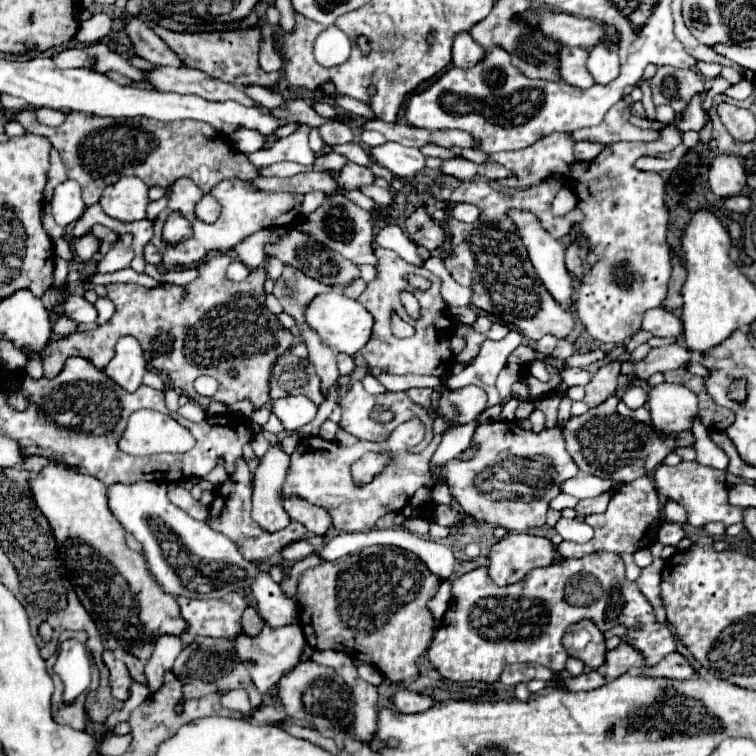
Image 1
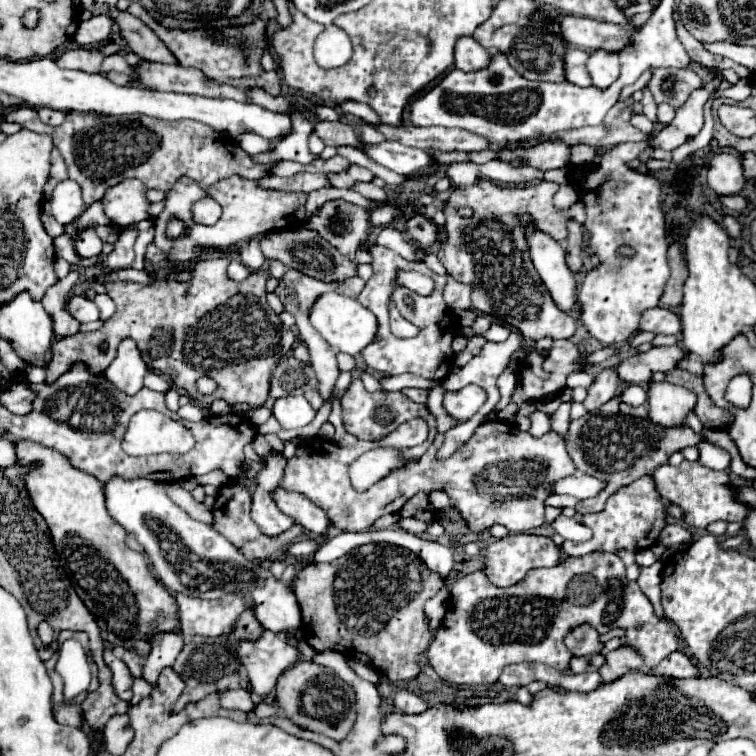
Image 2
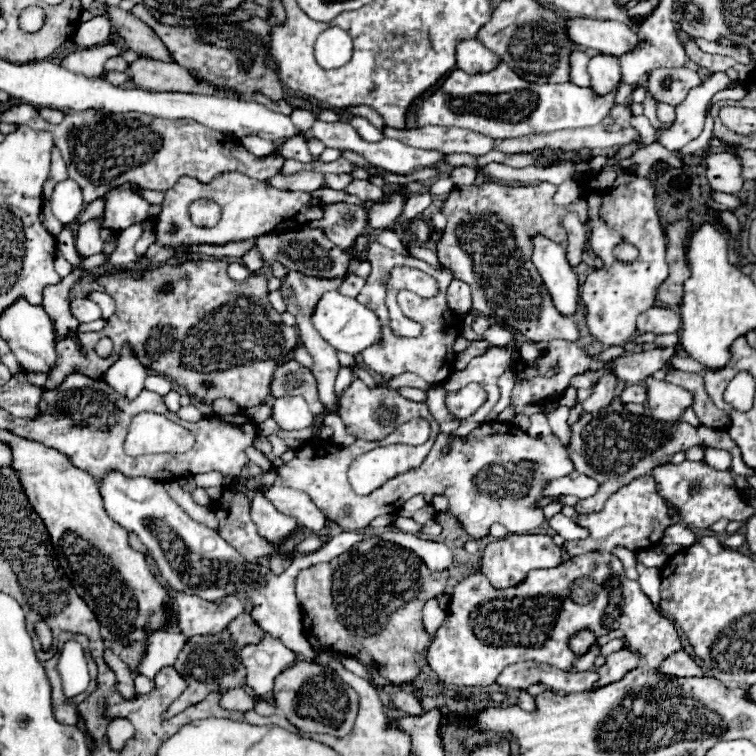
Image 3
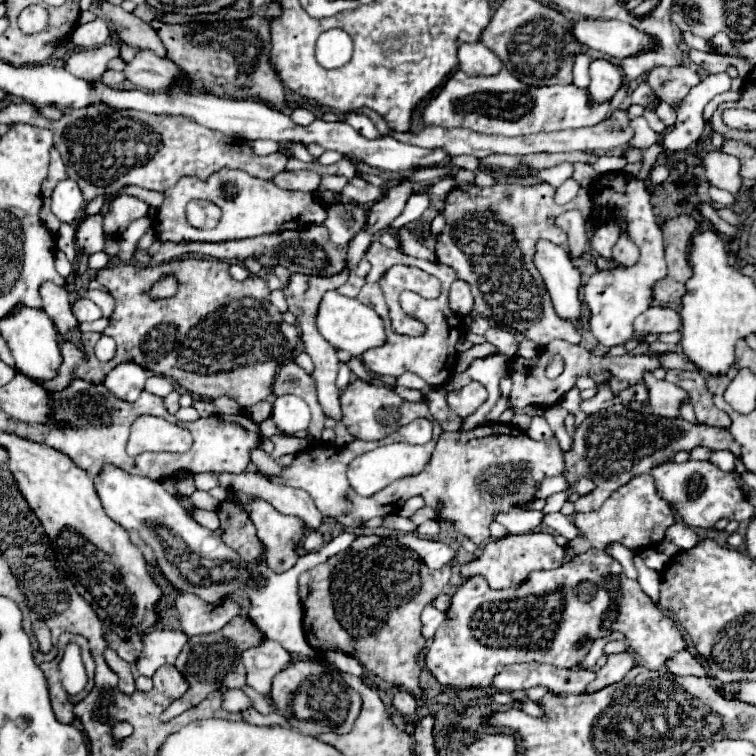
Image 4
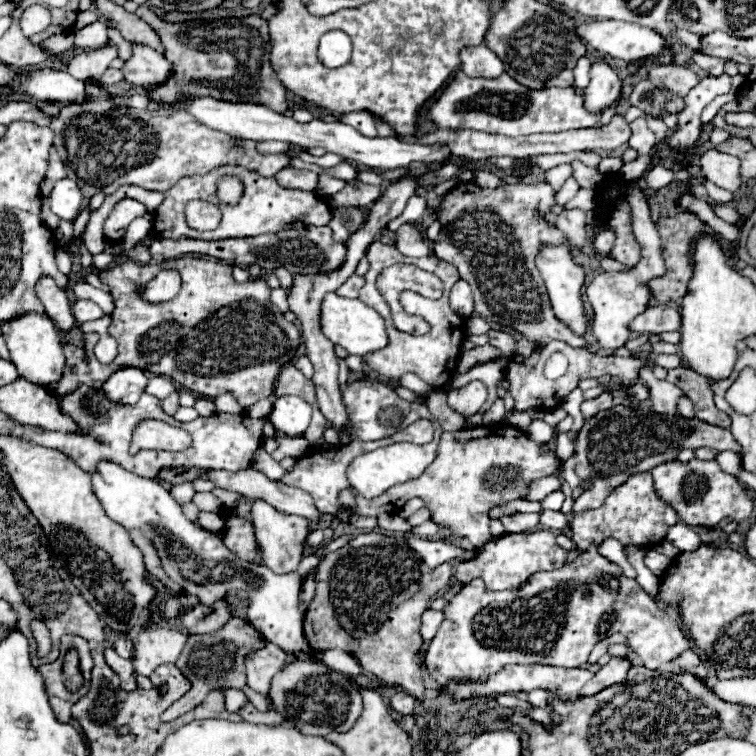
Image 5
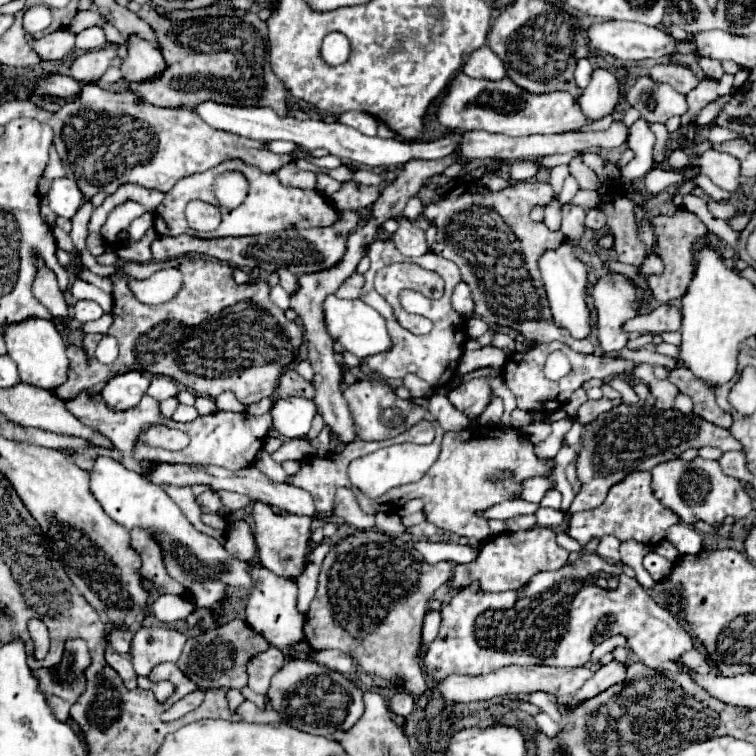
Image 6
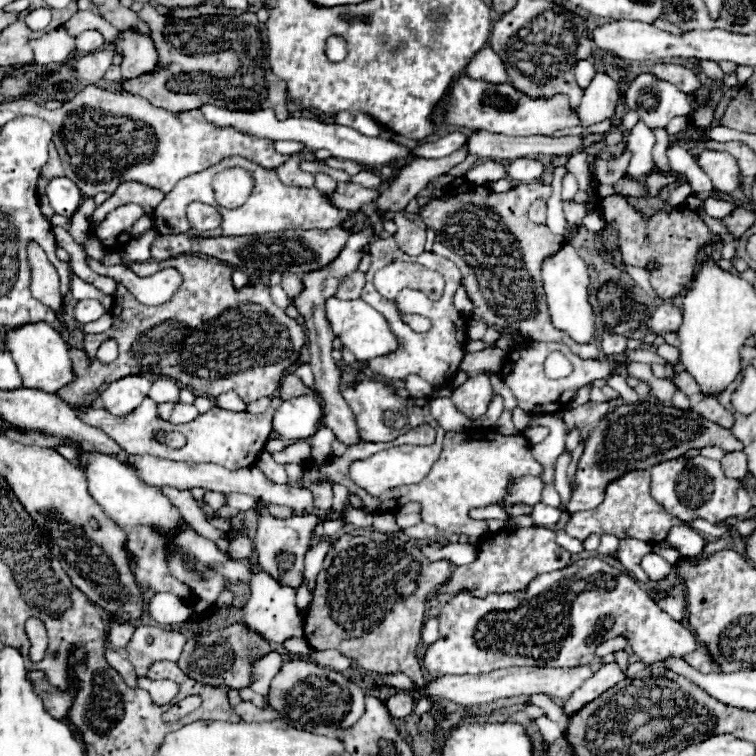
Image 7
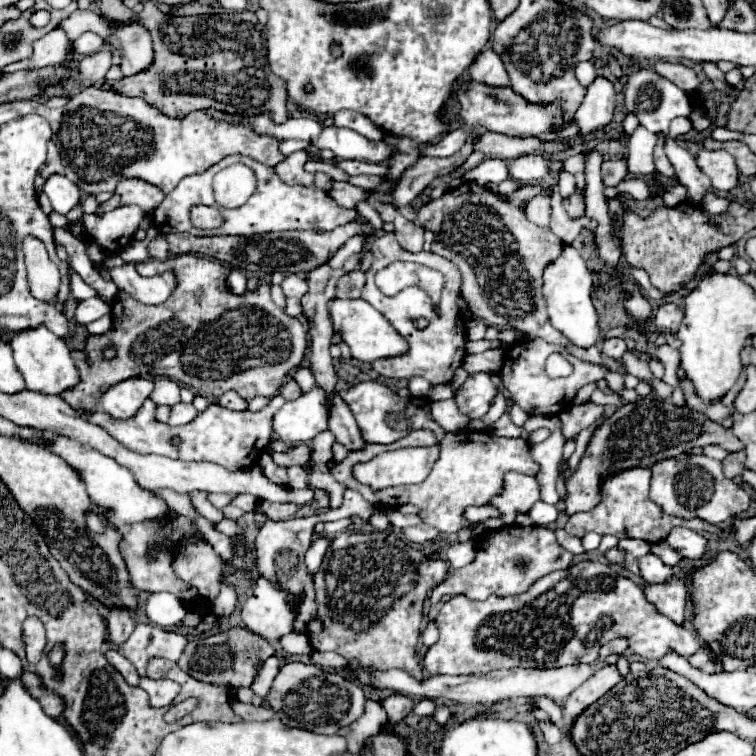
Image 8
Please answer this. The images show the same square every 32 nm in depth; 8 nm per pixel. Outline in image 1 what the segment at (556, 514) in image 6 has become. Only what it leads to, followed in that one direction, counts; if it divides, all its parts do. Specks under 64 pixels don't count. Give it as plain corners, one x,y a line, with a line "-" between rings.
560,518
560,520
558,520
556,532
558,532
564,540
578,542
578,544
584,544
584,542
588,542
588,540
594,538
592,526
588,526
588,524
584,524
584,522
578,522
578,520
568,520
568,518

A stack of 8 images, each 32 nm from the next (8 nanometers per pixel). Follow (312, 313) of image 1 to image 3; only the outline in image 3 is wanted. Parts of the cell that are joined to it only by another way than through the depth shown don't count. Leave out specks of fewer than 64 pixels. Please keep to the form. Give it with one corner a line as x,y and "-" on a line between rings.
326,292
312,314
312,324
320,332
320,336
338,352
348,352
352,356
360,354
364,348
376,344
380,340
380,320
372,310
368,310
364,304
360,304
356,298
348,298
334,292

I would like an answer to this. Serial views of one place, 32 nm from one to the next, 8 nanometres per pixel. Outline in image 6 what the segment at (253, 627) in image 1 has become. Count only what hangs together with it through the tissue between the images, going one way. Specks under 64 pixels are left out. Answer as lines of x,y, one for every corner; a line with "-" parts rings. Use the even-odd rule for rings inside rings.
232,620
232,622
224,624
218,630
212,630
212,632
188,638
188,642
184,644
184,650
182,650
178,662
176,662
176,666
198,686
198,690
186,694
182,700
174,702
162,714
162,720
164,722
172,722
176,718
182,718
190,710
198,708
202,704
204,692
208,688
238,688
238,690
244,688
248,684
248,674
246,674
248,656
267,650
268,646
269,643
258,632
254,632
244,620
-
256,638
259,642
258,650
256,650
-
258,638
261,639
258,640

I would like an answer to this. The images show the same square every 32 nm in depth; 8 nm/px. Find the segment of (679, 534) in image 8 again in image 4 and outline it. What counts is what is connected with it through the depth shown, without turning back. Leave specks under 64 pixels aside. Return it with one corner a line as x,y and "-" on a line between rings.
676,522
672,524
666,534
664,534
664,542
670,542
670,544
676,544
680,550
690,550
698,544
698,536
682,522

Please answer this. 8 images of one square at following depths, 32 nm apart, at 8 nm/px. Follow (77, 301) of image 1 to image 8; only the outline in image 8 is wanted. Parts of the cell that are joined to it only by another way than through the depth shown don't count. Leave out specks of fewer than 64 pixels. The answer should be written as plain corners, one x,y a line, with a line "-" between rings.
90,298
90,300
82,300
76,306
76,320
80,324
88,324
94,322
98,318
102,318
104,314
110,314
110,306
106,306
100,298

